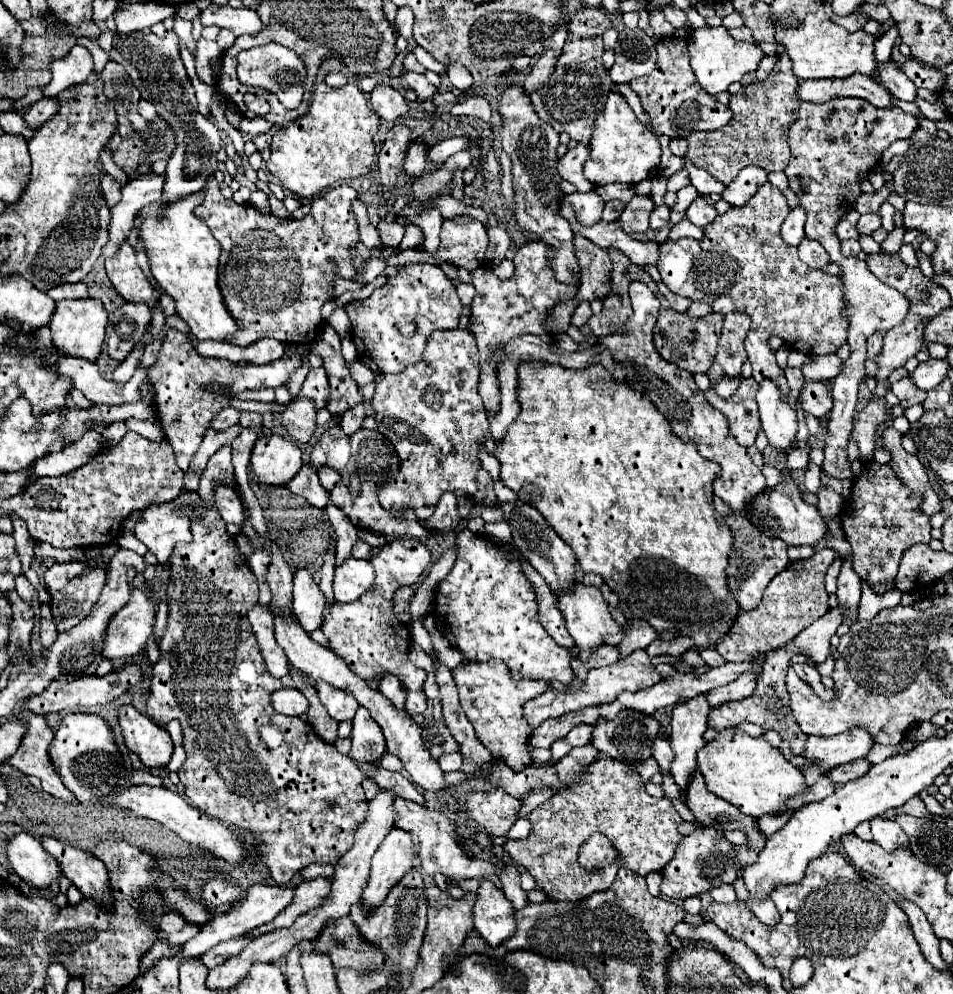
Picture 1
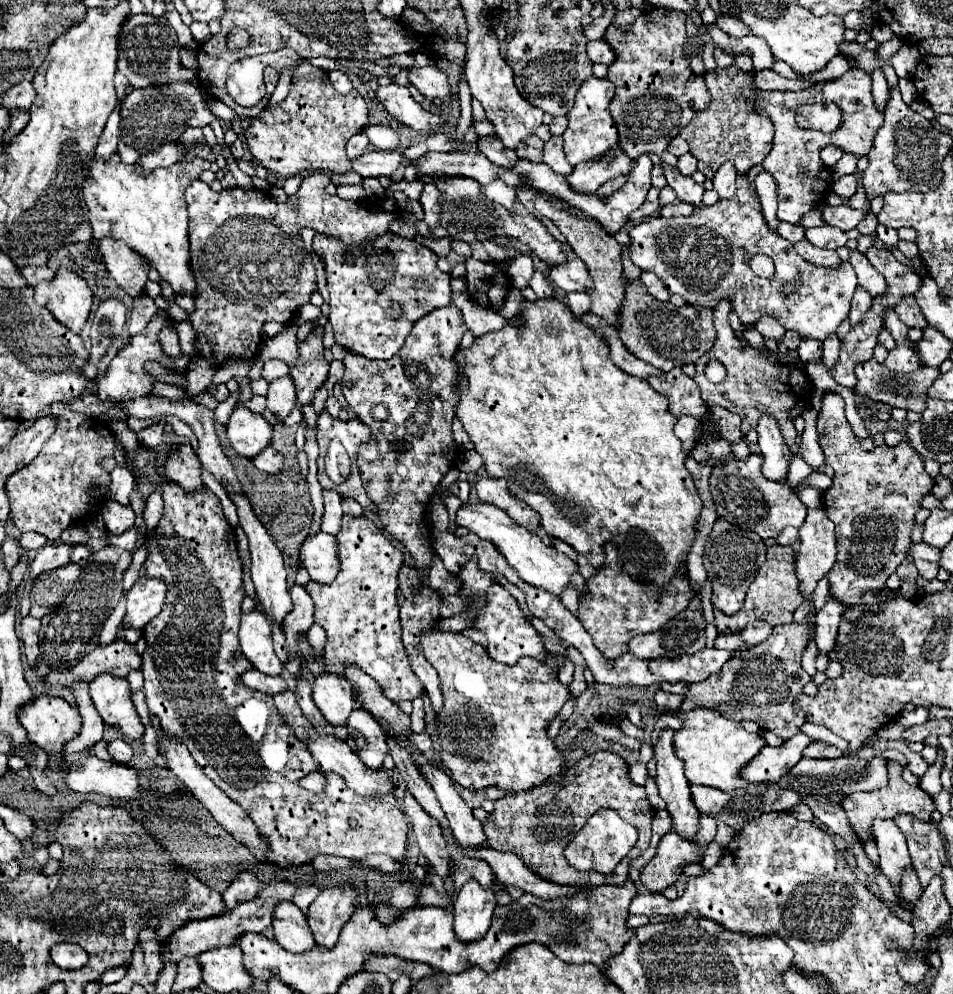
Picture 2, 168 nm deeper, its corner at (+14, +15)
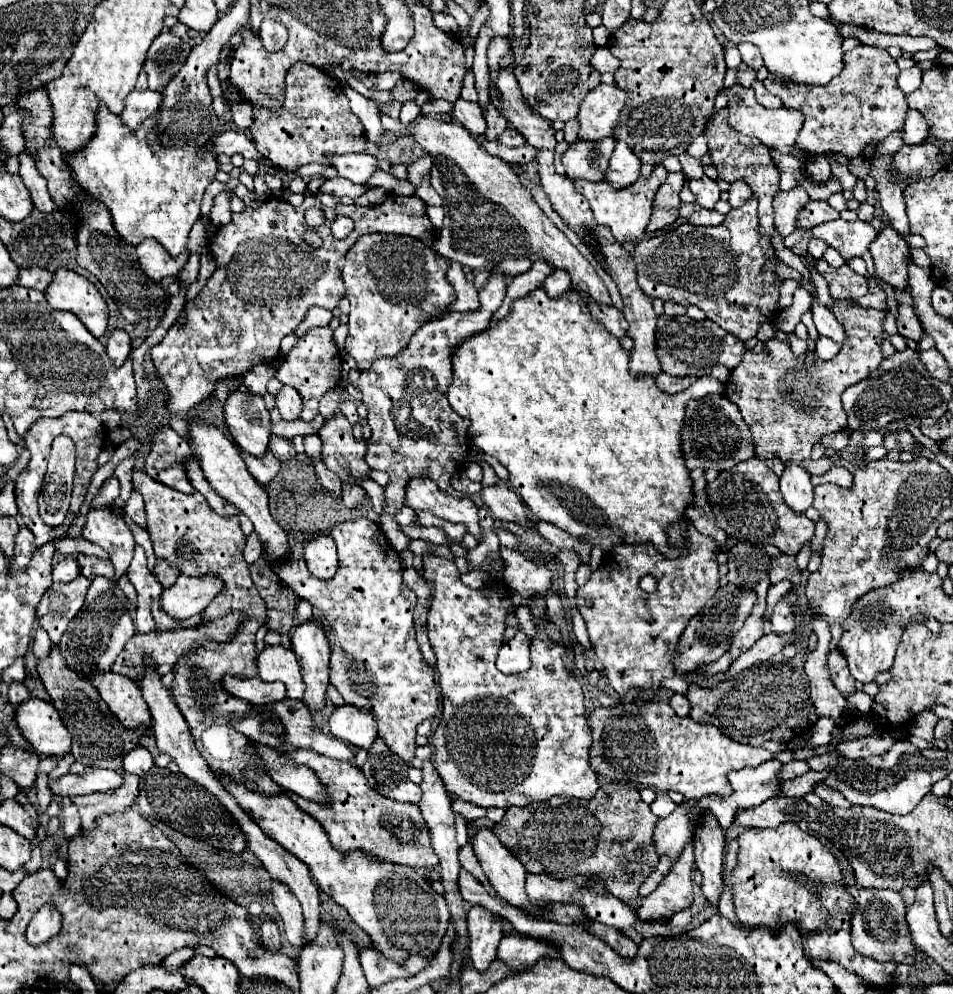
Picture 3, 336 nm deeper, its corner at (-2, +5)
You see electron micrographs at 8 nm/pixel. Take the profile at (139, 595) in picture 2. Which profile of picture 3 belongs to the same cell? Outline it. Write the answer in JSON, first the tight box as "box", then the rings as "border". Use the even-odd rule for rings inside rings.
{"box":[160,576,222,622],"border":[[[178,576],[176,584],[162,590],[160,606],[162,610],[178,622],[184,622],[200,614],[208,602],[222,590],[218,578],[182,578]]]}

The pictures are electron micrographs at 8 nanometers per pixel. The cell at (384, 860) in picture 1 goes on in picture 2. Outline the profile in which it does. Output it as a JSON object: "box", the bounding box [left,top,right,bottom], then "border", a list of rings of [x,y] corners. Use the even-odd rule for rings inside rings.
{"box":[306,884,356,948],"border":[[[344,884],[344,886],[338,886],[338,888],[322,890],[320,896],[310,904],[310,908],[306,912],[306,920],[308,920],[310,932],[312,932],[318,946],[322,946],[322,948],[334,948],[336,946],[336,940],[338,940],[338,934],[340,934],[342,926],[350,920],[350,916],[354,912],[354,906],[352,906],[354,898],[356,898],[354,886]]]}

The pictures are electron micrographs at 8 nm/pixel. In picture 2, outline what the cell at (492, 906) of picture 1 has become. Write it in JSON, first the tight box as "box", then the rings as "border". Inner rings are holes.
{"box":[454,880,496,940],"border":[[[476,880],[466,882],[454,902],[454,932],[460,940],[480,940],[486,936],[492,920],[496,898],[492,890],[482,888]]]}

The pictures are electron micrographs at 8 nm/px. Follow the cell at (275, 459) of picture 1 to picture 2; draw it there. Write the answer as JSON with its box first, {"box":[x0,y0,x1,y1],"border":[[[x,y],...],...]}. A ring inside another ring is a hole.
{"box":[226,406,272,458],"border":[[[236,406],[226,422],[226,434],[240,456],[254,458],[270,446],[272,426],[262,414],[256,414],[246,406]]]}

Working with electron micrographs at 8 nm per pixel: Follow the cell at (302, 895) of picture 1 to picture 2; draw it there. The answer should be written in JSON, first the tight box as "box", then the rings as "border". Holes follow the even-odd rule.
{"box":[160,882,296,962],"border":[[[276,882],[276,884],[268,884],[260,896],[256,896],[250,902],[238,904],[232,912],[228,912],[226,916],[218,916],[218,918],[208,918],[208,920],[200,920],[200,922],[190,922],[186,926],[182,926],[180,930],[176,930],[170,936],[170,942],[160,946],[160,956],[164,962],[180,962],[184,956],[198,956],[200,952],[212,950],[212,948],[220,948],[220,946],[230,946],[236,942],[236,938],[242,932],[264,932],[266,926],[272,924],[272,912],[274,906],[282,900],[292,900],[296,892],[296,886],[290,882]]]}

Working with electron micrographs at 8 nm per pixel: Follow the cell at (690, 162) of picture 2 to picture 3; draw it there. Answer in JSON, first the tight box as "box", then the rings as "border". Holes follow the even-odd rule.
{"box":[680,154,704,178],"border":[[[680,154],[680,164],[682,164],[682,172],[688,176],[688,178],[704,178],[704,170],[702,170],[702,164],[698,158],[692,158],[690,154]]]}

